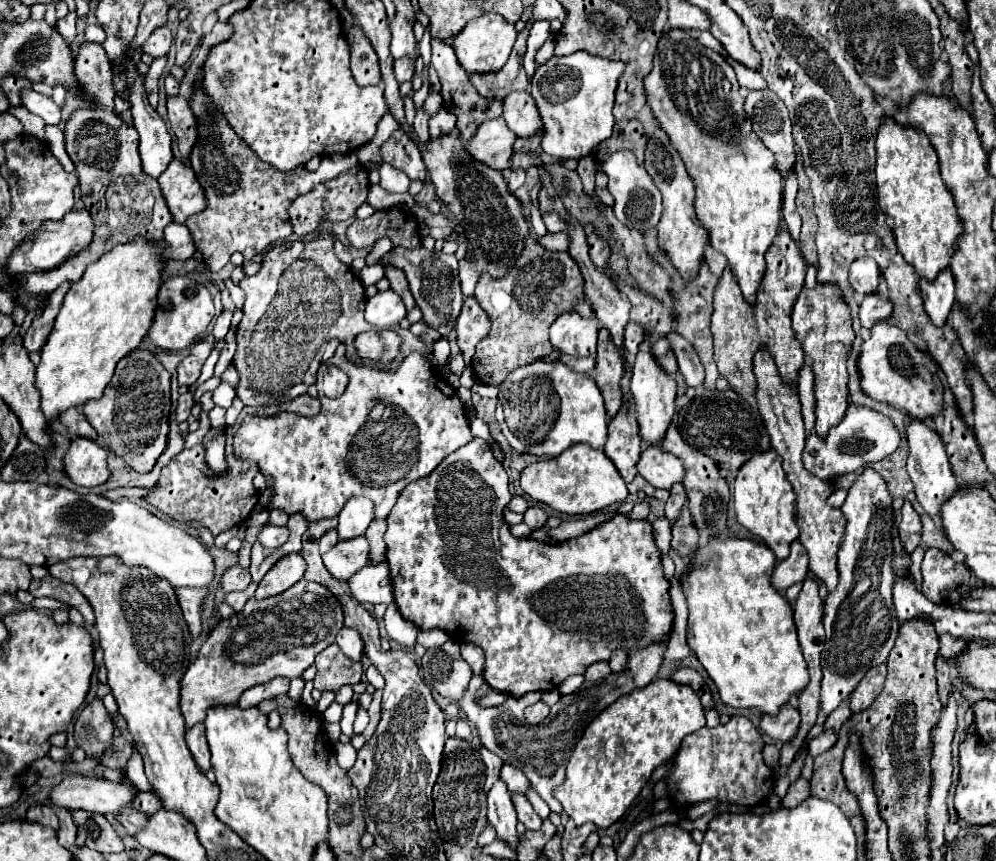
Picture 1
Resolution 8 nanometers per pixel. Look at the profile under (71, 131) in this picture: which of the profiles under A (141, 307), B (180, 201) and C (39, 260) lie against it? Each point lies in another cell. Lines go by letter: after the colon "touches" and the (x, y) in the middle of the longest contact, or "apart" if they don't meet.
A: touches (112, 249)
B: touches (165, 200)
C: touches (76, 254)

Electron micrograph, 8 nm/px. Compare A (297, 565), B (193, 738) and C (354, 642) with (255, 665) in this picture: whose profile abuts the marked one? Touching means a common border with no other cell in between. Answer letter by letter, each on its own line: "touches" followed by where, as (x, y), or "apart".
A: touches (278, 593)
B: touches (194, 725)
C: touches (336, 634)

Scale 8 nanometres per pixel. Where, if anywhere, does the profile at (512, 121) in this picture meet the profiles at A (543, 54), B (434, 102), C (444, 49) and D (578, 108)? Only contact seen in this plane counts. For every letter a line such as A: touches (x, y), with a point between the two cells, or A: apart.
A: apart
B: apart
C: touches (502, 108)
D: touches (536, 107)

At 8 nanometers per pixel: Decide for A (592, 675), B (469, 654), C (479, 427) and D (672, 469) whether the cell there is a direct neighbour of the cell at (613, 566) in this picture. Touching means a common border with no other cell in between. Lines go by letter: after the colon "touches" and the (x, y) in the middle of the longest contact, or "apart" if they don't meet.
A: touches (594, 663)
B: touches (481, 648)
C: touches (483, 441)
D: apart

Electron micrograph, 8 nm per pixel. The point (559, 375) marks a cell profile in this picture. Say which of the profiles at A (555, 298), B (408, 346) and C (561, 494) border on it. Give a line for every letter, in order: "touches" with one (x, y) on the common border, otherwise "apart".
A: touches (520, 366)
B: apart
C: touches (573, 445)

